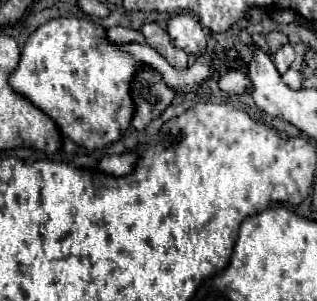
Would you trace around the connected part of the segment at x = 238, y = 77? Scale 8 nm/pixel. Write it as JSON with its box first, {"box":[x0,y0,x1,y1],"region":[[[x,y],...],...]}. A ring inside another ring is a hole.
{"box":[219,70,253,94],"region":[[[229,70],[227,74],[221,76],[219,88],[227,94],[251,94],[253,84],[245,72],[239,70]]]}

